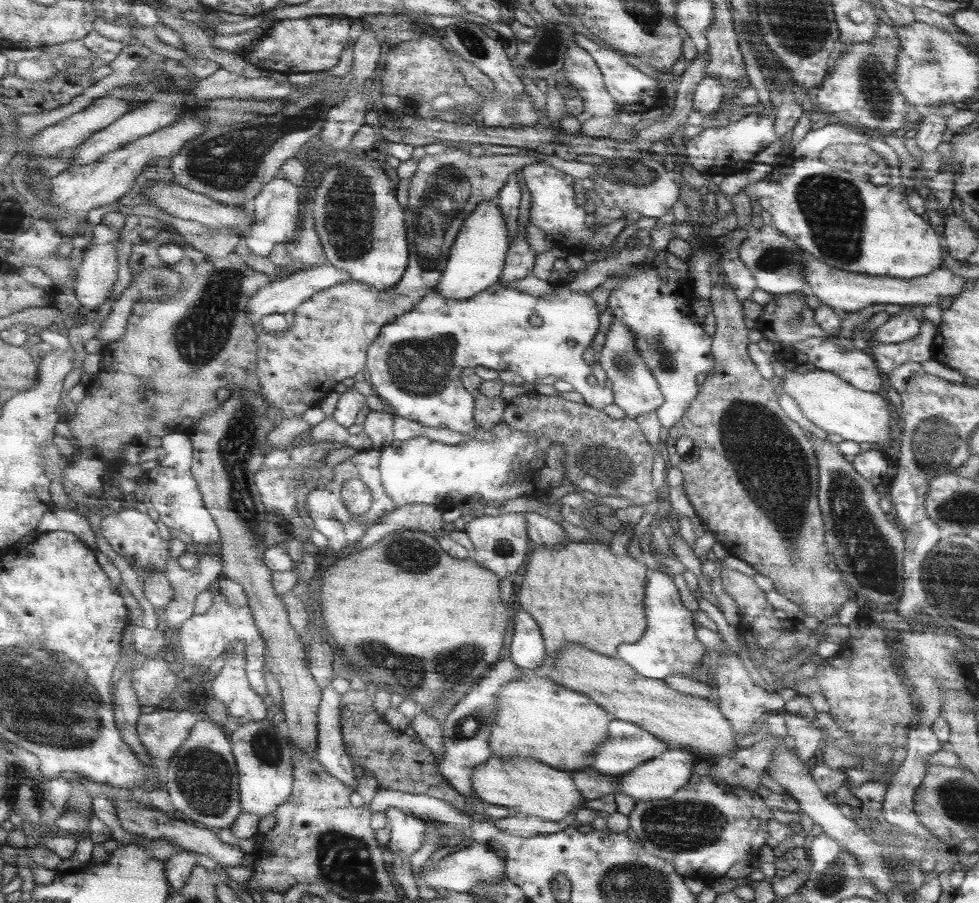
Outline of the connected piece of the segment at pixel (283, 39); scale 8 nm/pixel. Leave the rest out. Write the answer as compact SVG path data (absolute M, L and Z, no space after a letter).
M309 16L301 20L275 22L275 26L269 28L261 38L243 48L239 56L261 70L271 70L273 74L323 74L339 64L339 56L351 40L349 28L351 18L347 16Z

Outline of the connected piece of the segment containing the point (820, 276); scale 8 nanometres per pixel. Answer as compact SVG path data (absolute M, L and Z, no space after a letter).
M807 256L805 258L805 280L807 280L807 290L805 294L813 294L821 304L829 306L837 316L843 316L845 312L857 312L869 304L899 304L899 306L913 306L913 304L933 304L933 302L941 302L943 298L945 300L951 300L955 296L961 294L963 290L963 278L955 276L953 272L945 270L943 266L939 266L937 270L929 272L927 276L921 276L921 278L909 278L909 280L899 280L899 278L887 278L887 276L863 276L863 274L853 274L853 272L845 272L845 270L837 270L825 262L819 262L815 260L813 256Z

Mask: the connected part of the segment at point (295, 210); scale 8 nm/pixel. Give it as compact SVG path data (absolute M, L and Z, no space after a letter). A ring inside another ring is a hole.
M281 170L279 176L275 180L271 180L263 188L263 192L251 202L251 214L253 214L253 224L249 226L243 240L247 242L247 248L253 252L253 256L269 258L277 244L293 240L299 232L299 224L301 224L301 190L293 182L285 180L285 172Z

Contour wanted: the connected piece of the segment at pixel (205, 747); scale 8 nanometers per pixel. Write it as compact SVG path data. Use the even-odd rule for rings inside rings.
M199 718L189 740L167 764L167 792L175 810L187 814L195 824L211 828L231 828L243 814L241 808L241 774L233 758L233 740L217 724Z

